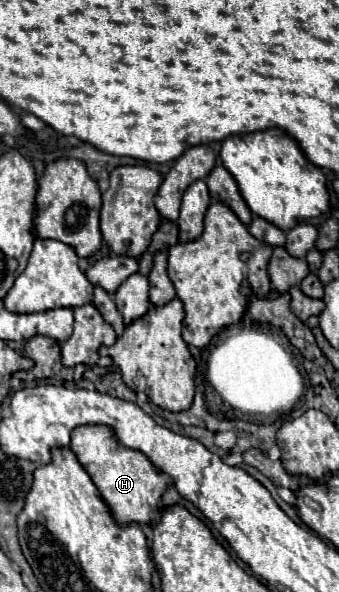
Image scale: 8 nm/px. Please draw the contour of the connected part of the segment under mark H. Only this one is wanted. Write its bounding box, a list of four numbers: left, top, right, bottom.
[70,426,170,526]

